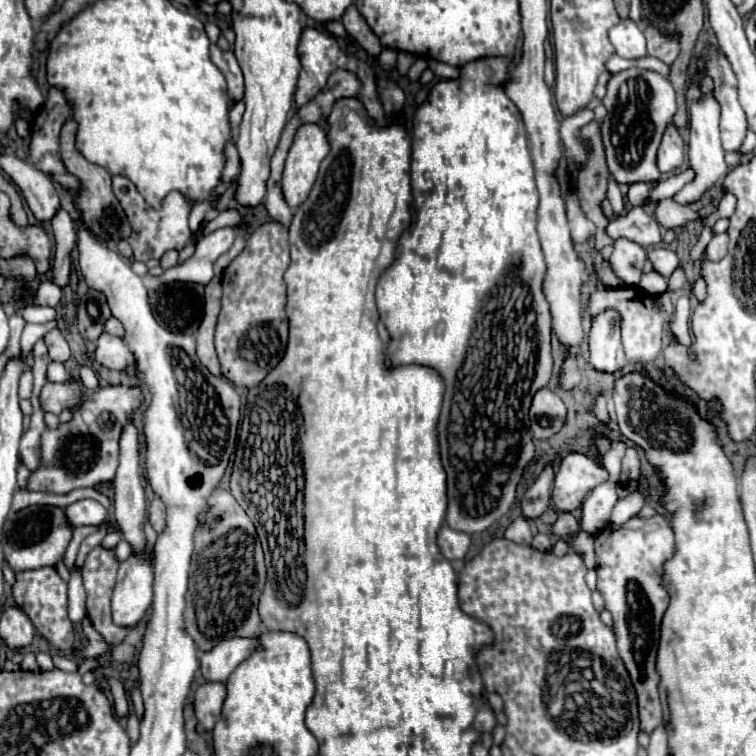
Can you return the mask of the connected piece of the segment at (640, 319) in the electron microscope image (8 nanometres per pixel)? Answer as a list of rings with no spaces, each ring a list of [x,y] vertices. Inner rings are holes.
[[[617,287],[617,289],[603,289],[603,291],[595,291],[591,295],[589,301],[589,315],[595,317],[597,313],[605,311],[605,309],[615,309],[623,315],[623,323],[621,323],[621,333],[623,333],[623,347],[625,347],[625,355],[633,365],[639,365],[639,369],[643,369],[645,365],[649,365],[663,349],[663,327],[671,321],[673,315],[673,303],[669,293],[661,293],[661,295],[649,295],[643,289],[637,287]],[[639,295],[647,295],[647,299]]]

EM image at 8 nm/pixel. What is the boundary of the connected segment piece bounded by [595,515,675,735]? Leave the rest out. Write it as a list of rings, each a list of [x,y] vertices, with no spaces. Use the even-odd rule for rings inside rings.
[[[661,515],[649,519],[631,517],[623,525],[609,525],[595,539],[597,553],[597,591],[605,599],[605,609],[613,615],[617,651],[623,659],[633,687],[639,699],[639,719],[641,731],[653,733],[663,723],[663,709],[659,701],[659,675],[655,671],[657,647],[659,647],[659,625],[661,617],[669,605],[669,595],[661,587],[663,563],[673,557],[673,529],[669,521]]]

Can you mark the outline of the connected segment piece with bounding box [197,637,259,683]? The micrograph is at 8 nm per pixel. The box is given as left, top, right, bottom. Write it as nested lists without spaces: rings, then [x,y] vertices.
[[[225,639],[213,647],[209,653],[199,653],[201,673],[209,683],[225,683],[227,677],[235,671],[239,663],[243,663],[255,649],[259,641],[251,639]]]

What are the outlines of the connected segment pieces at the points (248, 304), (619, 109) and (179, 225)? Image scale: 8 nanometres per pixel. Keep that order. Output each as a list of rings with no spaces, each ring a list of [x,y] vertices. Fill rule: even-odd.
[[[267,221],[255,229],[243,251],[223,271],[223,299],[215,331],[215,349],[221,363],[221,373],[239,387],[255,387],[265,379],[275,363],[281,361],[287,347],[287,315],[285,315],[285,283],[283,273],[289,267],[287,229],[277,221]]]
[[[635,67],[621,71],[613,75],[611,81],[607,83],[607,95],[603,99],[603,105],[607,107],[607,117],[603,119],[601,133],[607,153],[607,165],[615,181],[627,181],[627,183],[659,181],[661,171],[657,169],[655,155],[663,131],[677,111],[675,93],[669,79],[661,77],[659,73]]]
[[[113,175],[113,191],[121,203],[121,207],[125,209],[127,217],[129,217],[129,223],[131,223],[131,235],[129,235],[129,245],[133,247],[133,255],[137,261],[159,261],[161,255],[169,249],[177,249],[181,251],[189,241],[191,241],[191,229],[187,225],[187,219],[189,219],[189,211],[191,211],[191,205],[187,203],[187,199],[177,193],[177,191],[171,191],[161,209],[153,213],[153,209],[143,201],[143,197],[137,193],[135,185],[129,183],[123,175]],[[155,215],[155,217],[153,217]]]

